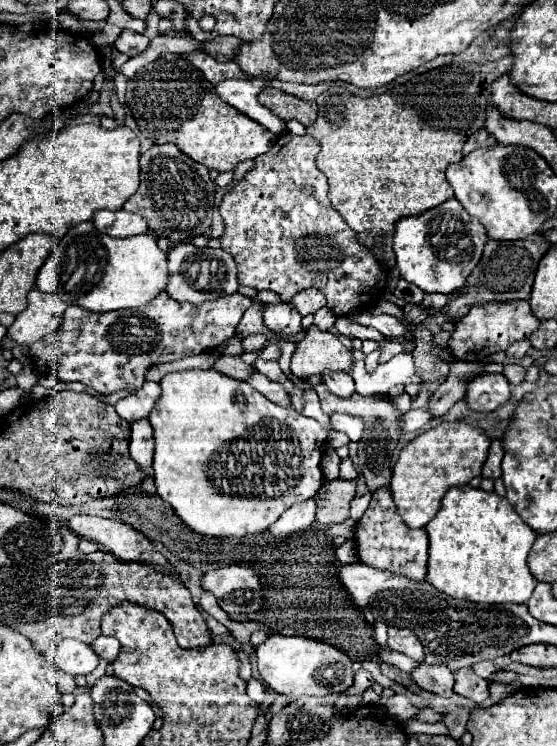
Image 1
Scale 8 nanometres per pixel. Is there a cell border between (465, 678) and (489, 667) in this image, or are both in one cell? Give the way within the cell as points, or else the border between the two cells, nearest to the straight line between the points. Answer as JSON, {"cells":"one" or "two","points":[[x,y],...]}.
{"cells":"two","points":[[472,667],[473,672],[476,672],[479,676],[481,676],[481,678],[484,678],[485,680],[488,680],[490,682]]}

